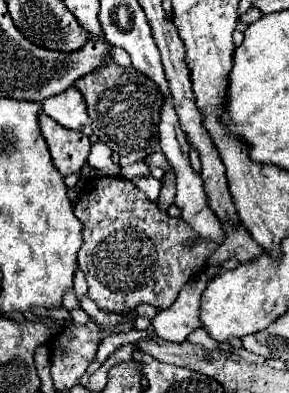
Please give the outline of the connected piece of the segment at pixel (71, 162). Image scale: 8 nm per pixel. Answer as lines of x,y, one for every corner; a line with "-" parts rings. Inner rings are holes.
40,113
38,123
56,169
62,175
78,173
86,165
90,153
90,139
78,131
64,129
44,113

